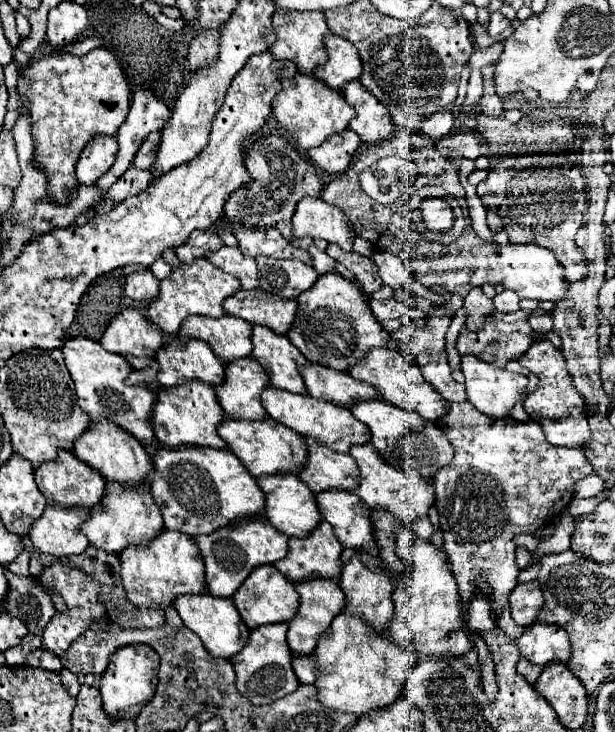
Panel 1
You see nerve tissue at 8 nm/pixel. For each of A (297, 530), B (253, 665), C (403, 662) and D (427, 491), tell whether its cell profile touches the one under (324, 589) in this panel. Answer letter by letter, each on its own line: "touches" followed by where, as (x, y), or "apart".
A: apart
B: touches (287, 642)
C: touches (326, 631)
D: apart

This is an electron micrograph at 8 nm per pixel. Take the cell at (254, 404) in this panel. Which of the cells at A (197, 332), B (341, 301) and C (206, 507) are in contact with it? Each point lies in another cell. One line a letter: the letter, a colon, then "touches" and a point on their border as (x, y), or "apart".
A: touches (237, 359)
B: apart
C: apart

